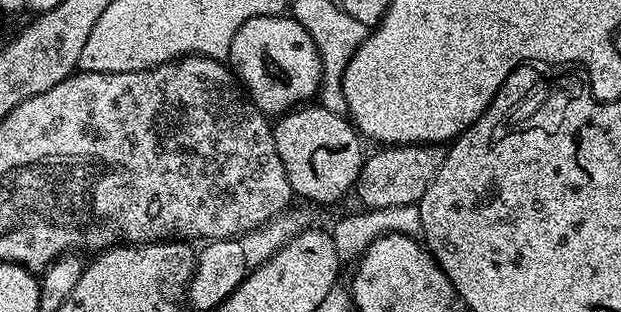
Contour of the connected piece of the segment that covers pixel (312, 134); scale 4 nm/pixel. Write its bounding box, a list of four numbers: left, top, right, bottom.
[272,103,366,205]

